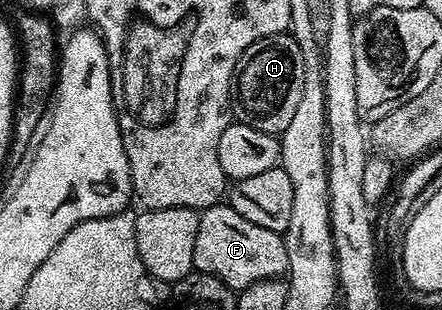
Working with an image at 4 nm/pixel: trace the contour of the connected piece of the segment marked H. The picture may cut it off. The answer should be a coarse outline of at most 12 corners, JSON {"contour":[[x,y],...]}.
{"contour":[[286,32],[234,69],[232,114],[280,136],[296,116],[304,56]]}

